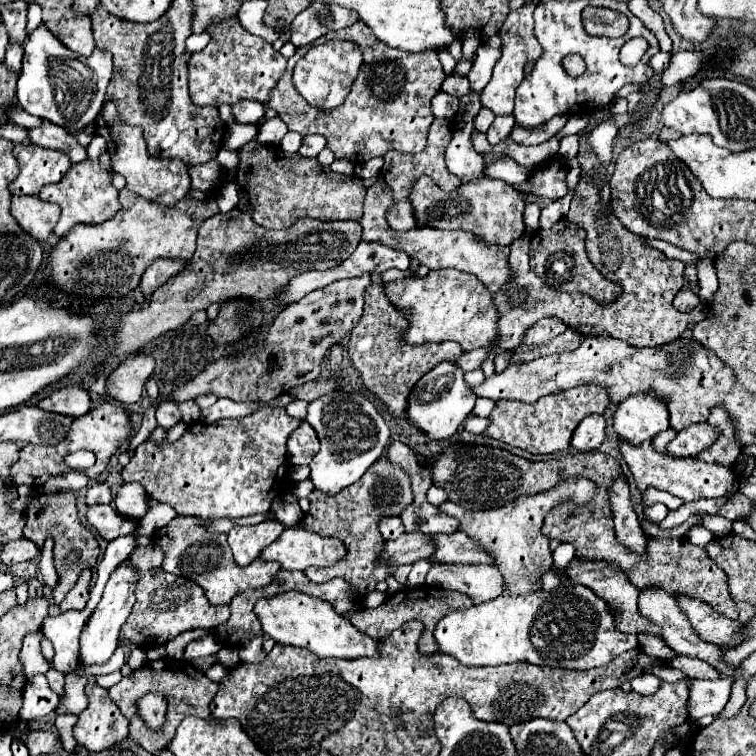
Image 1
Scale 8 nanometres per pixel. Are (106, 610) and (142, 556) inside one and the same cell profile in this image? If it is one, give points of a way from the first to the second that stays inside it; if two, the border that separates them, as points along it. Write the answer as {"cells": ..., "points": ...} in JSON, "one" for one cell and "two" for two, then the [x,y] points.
{"cells":"two","points":[[121,639],[122,626],[131,614],[136,601],[135,591],[138,583],[138,570],[129,561],[129,558]]}

